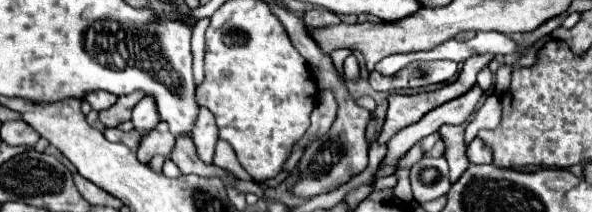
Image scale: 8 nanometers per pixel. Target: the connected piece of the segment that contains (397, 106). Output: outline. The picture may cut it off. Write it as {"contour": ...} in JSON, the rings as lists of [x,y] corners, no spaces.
{"contour":[[[473,55],[471,59],[465,61],[465,65],[463,65],[463,69],[461,69],[461,73],[459,73],[459,77],[457,77],[457,81],[447,83],[445,87],[441,87],[441,89],[437,89],[437,91],[417,93],[417,95],[399,95],[399,93],[389,95],[389,111],[387,111],[387,119],[385,119],[383,131],[381,131],[381,135],[379,135],[379,143],[387,143],[395,133],[399,133],[401,129],[405,129],[405,127],[417,123],[417,121],[419,121],[425,113],[429,113],[431,109],[435,109],[435,107],[439,107],[439,105],[443,105],[443,103],[447,103],[447,101],[451,101],[451,99],[463,95],[465,91],[469,91],[469,89],[475,85],[475,77],[477,77],[477,73],[481,71],[481,67],[485,67],[491,59],[493,59],[493,55]]]}

